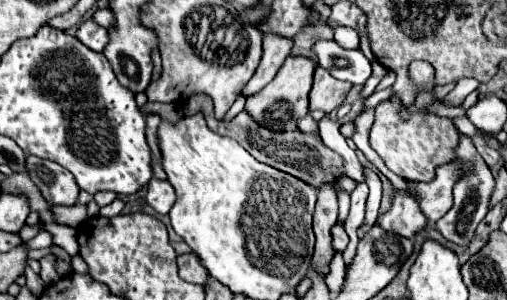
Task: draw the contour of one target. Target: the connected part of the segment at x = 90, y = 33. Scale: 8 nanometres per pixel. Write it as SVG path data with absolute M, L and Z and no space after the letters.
M94 19L84 21L84 23L78 27L76 37L78 37L86 47L90 47L92 51L104 51L106 43L108 43L108 31L106 31L104 27L100 27L98 23L94 23Z

